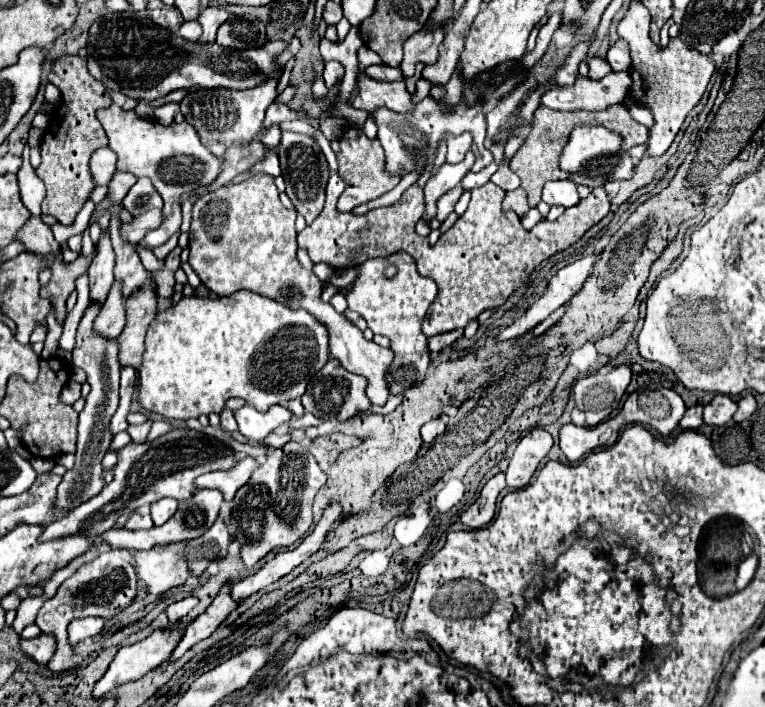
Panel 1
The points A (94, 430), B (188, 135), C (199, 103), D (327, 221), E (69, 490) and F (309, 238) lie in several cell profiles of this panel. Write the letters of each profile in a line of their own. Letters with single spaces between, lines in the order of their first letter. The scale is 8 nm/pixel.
A E
B
C
D F

